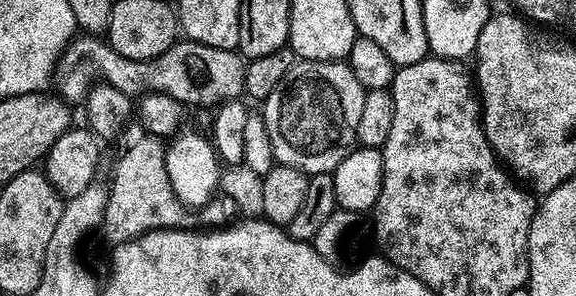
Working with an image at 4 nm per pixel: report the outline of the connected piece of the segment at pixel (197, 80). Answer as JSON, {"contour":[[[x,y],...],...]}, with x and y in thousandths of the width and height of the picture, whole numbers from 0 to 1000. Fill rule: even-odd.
{"contour":[[[139,115],[116,149],[95,220],[92,287],[101,324],[118,351],[142,351],[172,284],[203,297],[226,328],[252,311],[292,318],[316,355],[373,361],[392,338],[410,338],[422,314],[424,209],[399,166],[358,159],[352,145],[311,132],[280,186],[262,203],[219,199],[174,122]]]}

